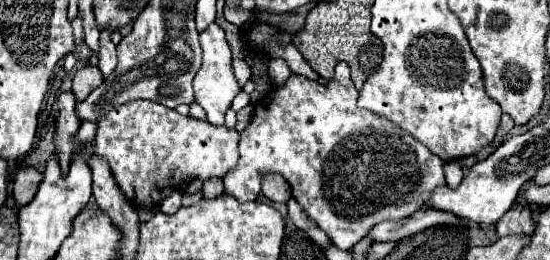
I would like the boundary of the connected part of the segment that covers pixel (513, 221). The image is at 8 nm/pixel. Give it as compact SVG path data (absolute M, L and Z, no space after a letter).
M514 203L512 209L496 223L496 233L498 237L504 235L532 235L534 231L534 221L530 213L530 205L526 203Z

